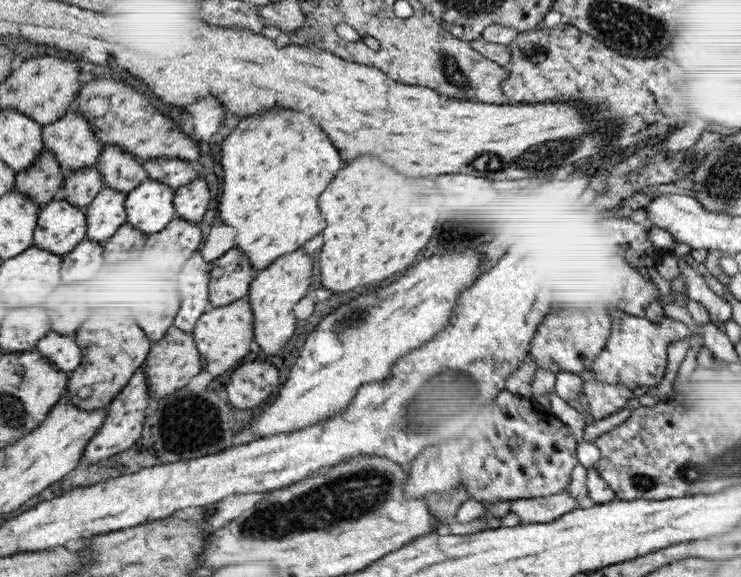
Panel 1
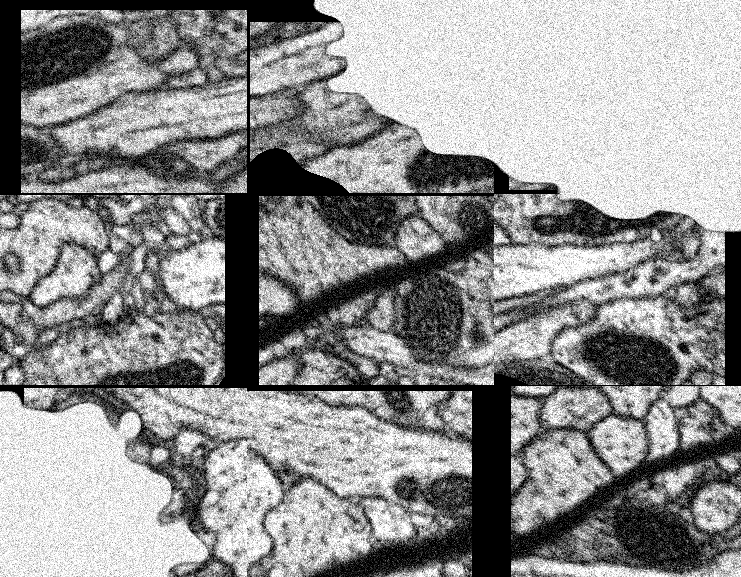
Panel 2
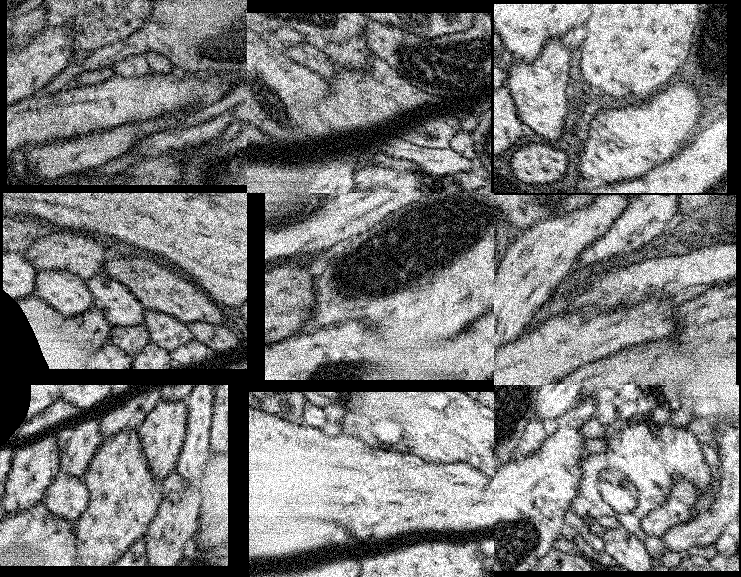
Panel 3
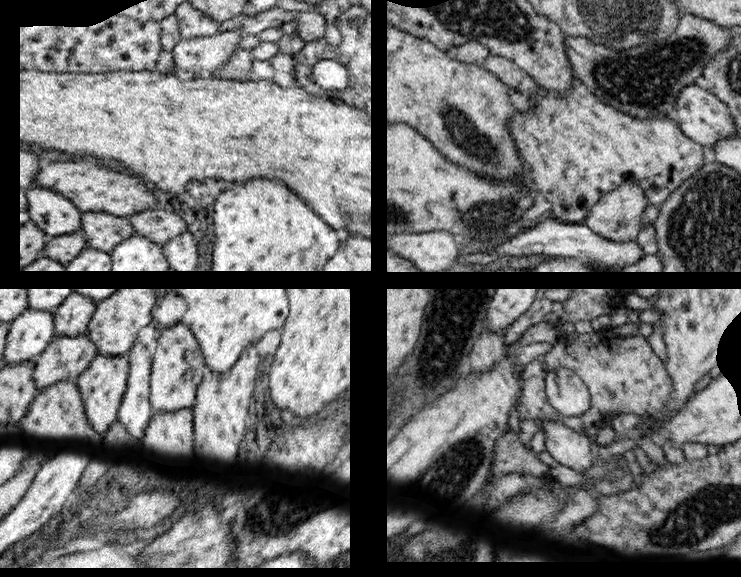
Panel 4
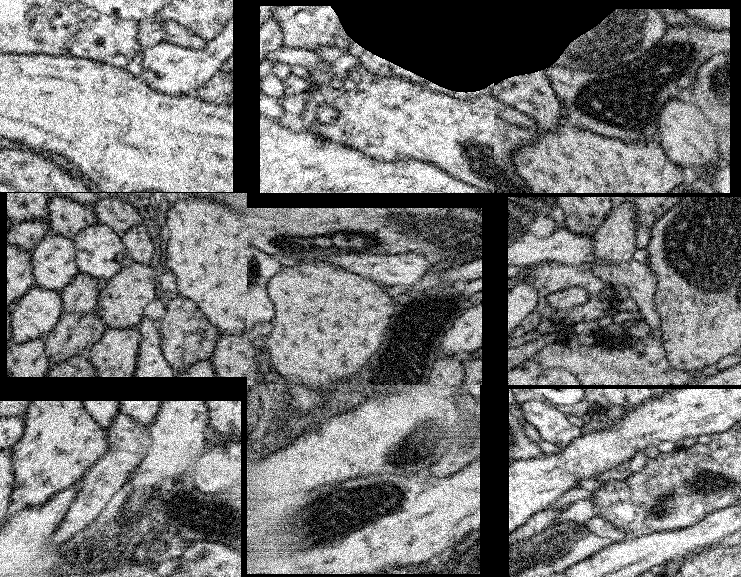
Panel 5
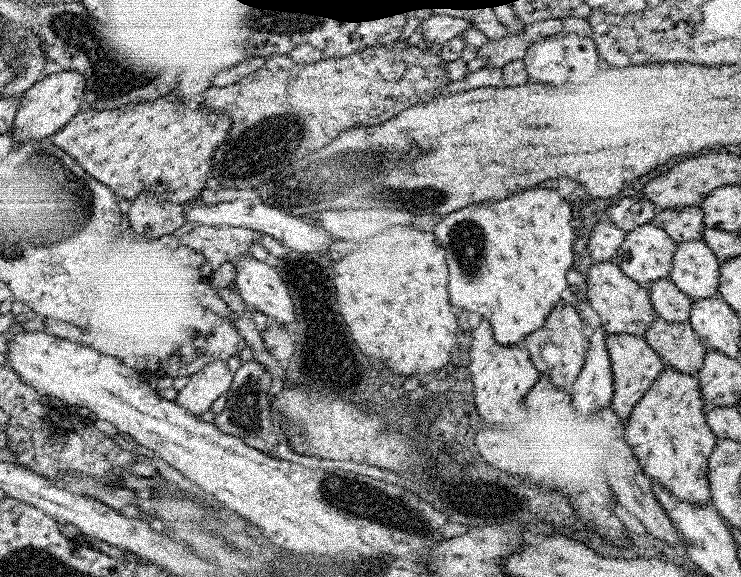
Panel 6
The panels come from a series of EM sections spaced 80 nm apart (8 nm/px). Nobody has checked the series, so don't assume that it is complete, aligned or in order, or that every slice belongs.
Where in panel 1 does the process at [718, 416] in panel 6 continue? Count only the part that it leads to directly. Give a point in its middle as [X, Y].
[61, 349]

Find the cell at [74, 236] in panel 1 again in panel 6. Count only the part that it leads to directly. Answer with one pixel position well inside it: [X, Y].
[740, 284]

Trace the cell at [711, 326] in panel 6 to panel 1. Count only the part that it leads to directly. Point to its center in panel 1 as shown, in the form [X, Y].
[83, 264]

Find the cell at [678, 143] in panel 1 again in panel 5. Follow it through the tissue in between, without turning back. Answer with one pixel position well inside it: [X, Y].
[615, 242]

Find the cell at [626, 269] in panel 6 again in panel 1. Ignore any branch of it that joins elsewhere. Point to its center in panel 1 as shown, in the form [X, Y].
[152, 208]

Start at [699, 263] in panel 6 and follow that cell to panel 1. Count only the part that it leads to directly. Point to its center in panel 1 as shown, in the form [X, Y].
[108, 214]

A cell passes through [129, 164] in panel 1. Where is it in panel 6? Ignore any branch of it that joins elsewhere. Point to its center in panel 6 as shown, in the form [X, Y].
[683, 224]

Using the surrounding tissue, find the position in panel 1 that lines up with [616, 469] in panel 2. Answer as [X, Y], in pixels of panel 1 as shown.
[148, 334]

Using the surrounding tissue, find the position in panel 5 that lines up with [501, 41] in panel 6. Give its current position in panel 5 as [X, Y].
[267, 72]

